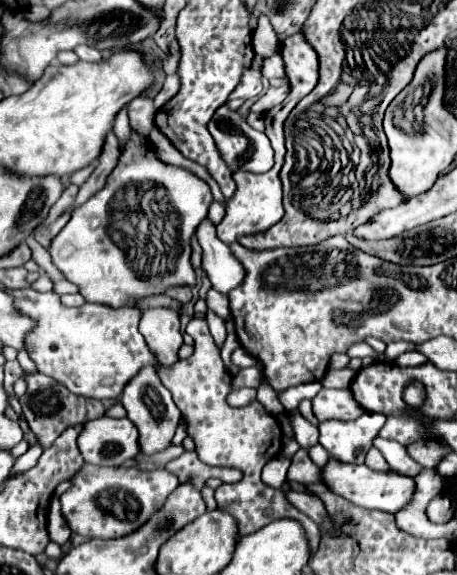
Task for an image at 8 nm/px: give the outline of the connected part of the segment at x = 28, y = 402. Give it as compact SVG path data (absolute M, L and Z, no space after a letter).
M27 373L25 377L27 383L27 395L23 395L19 399L21 407L23 407L23 415L31 427L31 431L37 435L37 439L41 441L43 447L49 447L67 427L75 425L75 423L87 423L95 417L101 417L109 407L113 407L119 401L113 399L105 399L105 401L97 401L97 399L87 399L87 397L77 397L71 391L67 391L67 387L63 387L63 383L41 375L41 373Z

